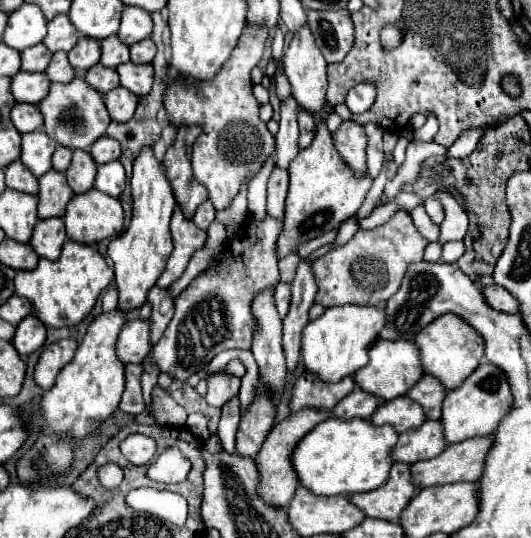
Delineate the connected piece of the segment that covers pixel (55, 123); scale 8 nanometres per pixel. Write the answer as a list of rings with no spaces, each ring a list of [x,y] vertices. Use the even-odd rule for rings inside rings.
[[[75,77],[71,83],[51,83],[49,95],[39,103],[39,109],[45,117],[45,133],[49,133],[49,137],[53,137],[59,145],[65,145],[69,149],[89,151],[93,141],[103,137],[107,125],[111,123],[111,117],[103,103],[103,95],[91,89],[81,77]]]

